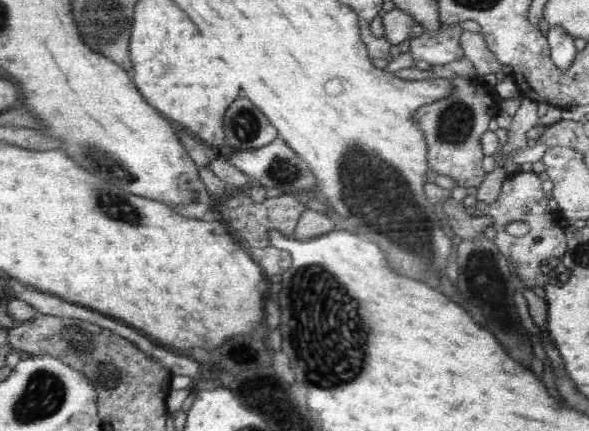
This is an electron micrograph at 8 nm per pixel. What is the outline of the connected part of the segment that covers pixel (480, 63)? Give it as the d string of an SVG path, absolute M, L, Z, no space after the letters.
M464 31L462 42L465 58L474 63L478 77L487 74L499 76L505 71L505 67L498 61L498 57L488 49L488 43L481 32Z

